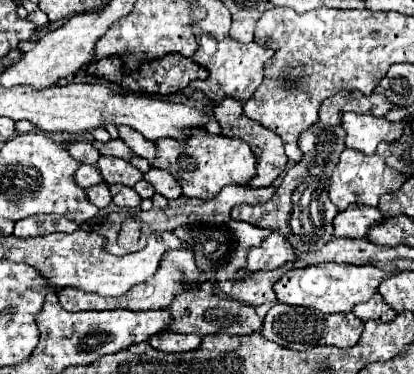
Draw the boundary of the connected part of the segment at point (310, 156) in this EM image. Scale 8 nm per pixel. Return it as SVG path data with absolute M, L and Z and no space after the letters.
M342 90L342 92L326 98L322 102L322 108L320 108L320 120L314 126L310 126L306 132L302 132L298 138L298 146L304 152L302 160L286 172L276 194L264 204L234 206L230 212L232 220L248 222L248 224L258 226L258 228L276 230L282 236L286 236L286 240L298 252L320 250L326 242L330 242L330 238L334 238L332 236L332 220L338 214L338 208L330 202L330 198L326 194L326 186L328 186L330 174L338 162L338 156L346 148L346 146L332 146L330 134L340 136L338 128L340 128L340 114L342 112L360 112L360 114L384 116L386 110L390 110L390 108L394 108L394 104L390 104L384 94L376 94L376 92L370 96L362 96L360 92Z

